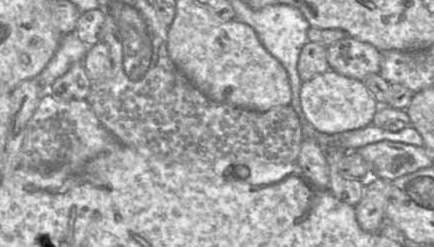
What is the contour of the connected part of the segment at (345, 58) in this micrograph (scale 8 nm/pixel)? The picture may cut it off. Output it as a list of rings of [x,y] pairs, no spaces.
[[[346,36],[327,46],[329,68],[362,81],[368,74],[379,74],[381,52],[369,43]]]

